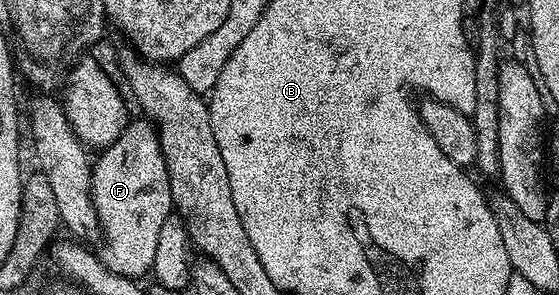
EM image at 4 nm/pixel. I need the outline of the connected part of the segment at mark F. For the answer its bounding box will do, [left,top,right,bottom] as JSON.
[91,120,173,279]

